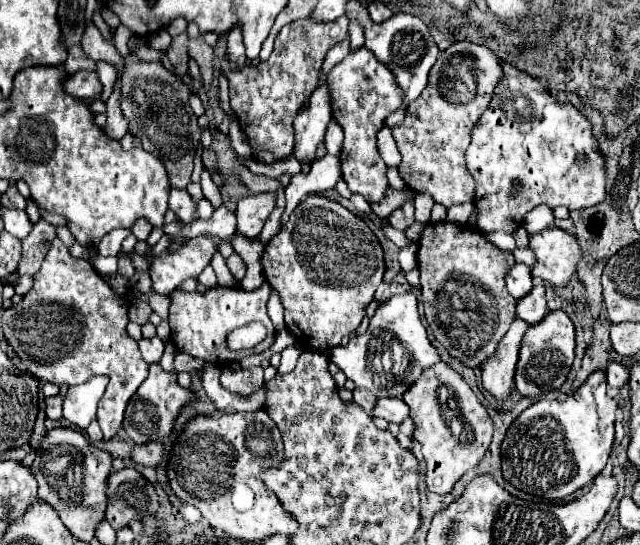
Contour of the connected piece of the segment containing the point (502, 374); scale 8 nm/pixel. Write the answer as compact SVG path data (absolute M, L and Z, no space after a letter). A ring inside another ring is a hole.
M515 318L507 334L501 338L495 354L481 364L483 388L499 402L507 400L513 392L513 368L517 364L517 352L521 348L525 328L529 328L529 324Z

